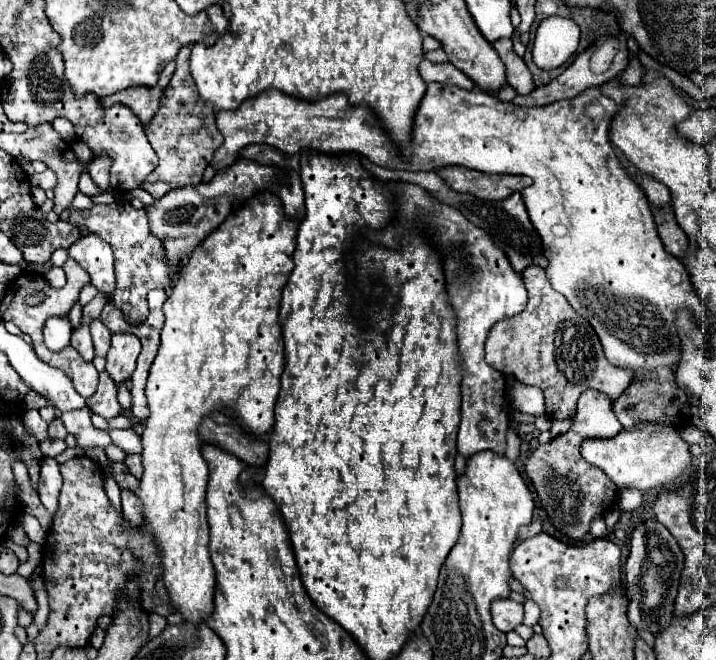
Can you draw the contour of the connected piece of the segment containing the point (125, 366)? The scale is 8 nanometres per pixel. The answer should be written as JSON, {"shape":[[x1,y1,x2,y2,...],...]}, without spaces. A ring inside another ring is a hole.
{"shape":[[115,334,111,350,107,354,107,374,115,384,123,384,135,372,135,362,141,352,141,342,133,334]]}

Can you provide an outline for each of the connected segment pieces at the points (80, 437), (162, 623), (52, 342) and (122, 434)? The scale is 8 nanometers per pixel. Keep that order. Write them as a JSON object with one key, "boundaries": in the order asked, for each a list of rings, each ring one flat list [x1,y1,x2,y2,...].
{"boundaries":[[[79,408,71,412,63,412,61,420,67,428,67,434,75,436,77,445,86,448,91,446,107,447,111,438,107,432,95,430,91,422,92,411,89,408]],[[156,613,149,615,149,638,148,641,158,636,166,627,167,620,165,617,159,616]],[[51,316,51,320,47,320,45,328,43,328,43,336,45,336,45,346,53,352,63,350,69,344,71,338,71,322,67,316,59,318,59,316]],[[133,428,131,430,109,430,109,434,111,434,113,442,117,446,121,446,125,452,129,452,129,454,141,454,141,439,140,436,135,434]]]}

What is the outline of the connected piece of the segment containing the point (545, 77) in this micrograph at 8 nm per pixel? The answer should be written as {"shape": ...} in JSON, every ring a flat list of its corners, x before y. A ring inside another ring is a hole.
{"shape":[[527,48,527,54,523,56,523,60,525,60,527,68,529,68,529,70,531,70,531,74,533,74,533,82,535,82,535,86,545,86,545,84,549,84,553,78,557,78,557,76,561,74,561,68,551,70,551,72,539,70,539,68,533,64,533,60,531,60,531,48]]}

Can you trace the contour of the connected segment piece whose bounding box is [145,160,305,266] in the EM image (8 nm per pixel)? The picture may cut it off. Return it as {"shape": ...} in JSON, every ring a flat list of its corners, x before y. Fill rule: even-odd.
{"shape":[[237,160,229,168,215,174,211,182,207,184,201,182,191,188,175,188,167,192,167,196,155,200,151,206,145,206,151,234,163,242,169,258,169,266,179,266,181,256,191,254,197,248,197,244,231,214,231,204,235,198,247,200,261,188,271,188,283,200,283,208,287,216,303,218,305,204,303,204,303,188,299,174,277,166,261,166,251,160],[277,174,281,176,281,182,277,182]]}

